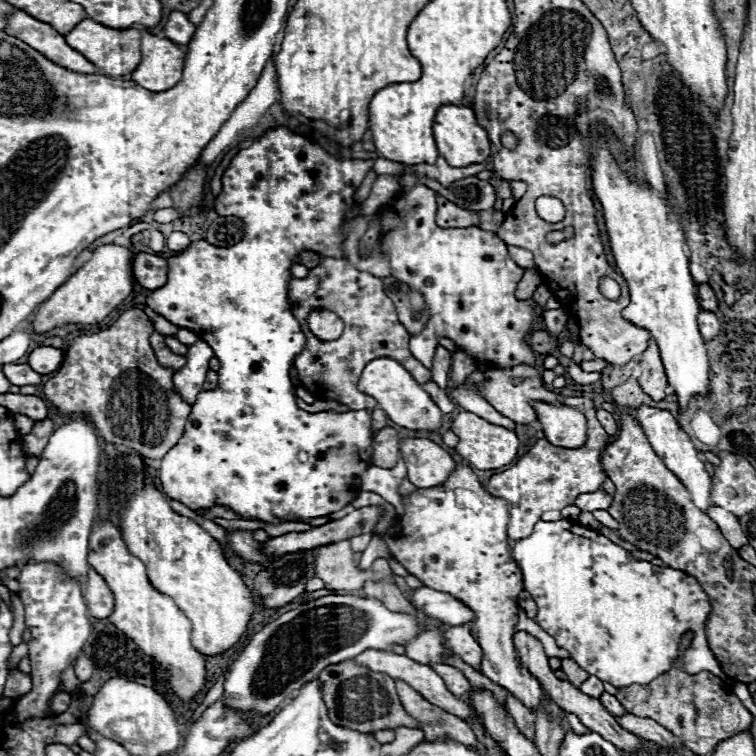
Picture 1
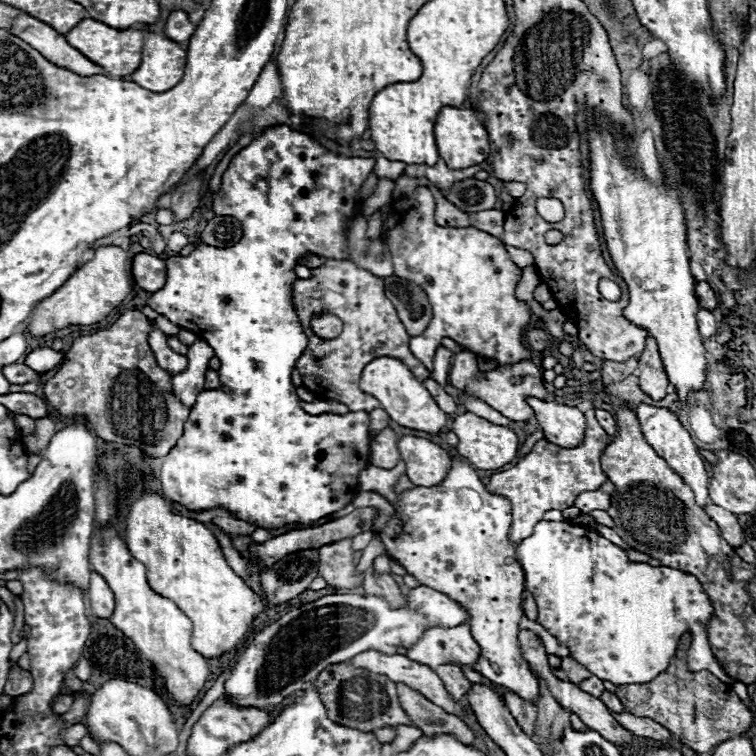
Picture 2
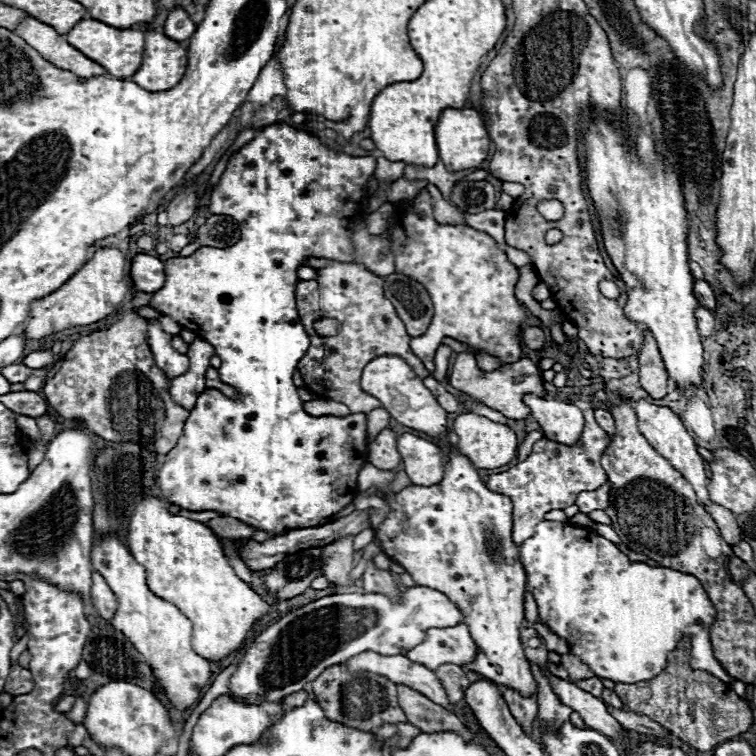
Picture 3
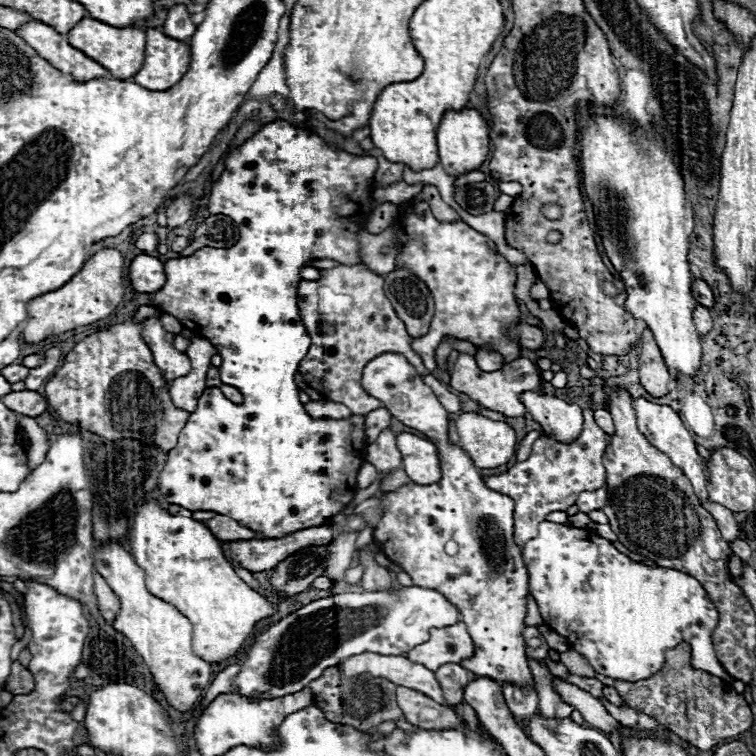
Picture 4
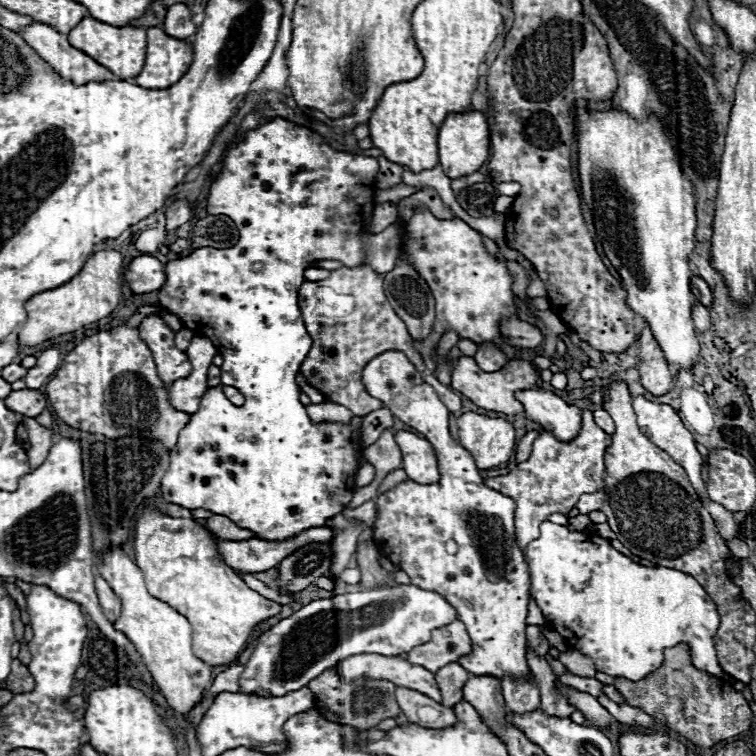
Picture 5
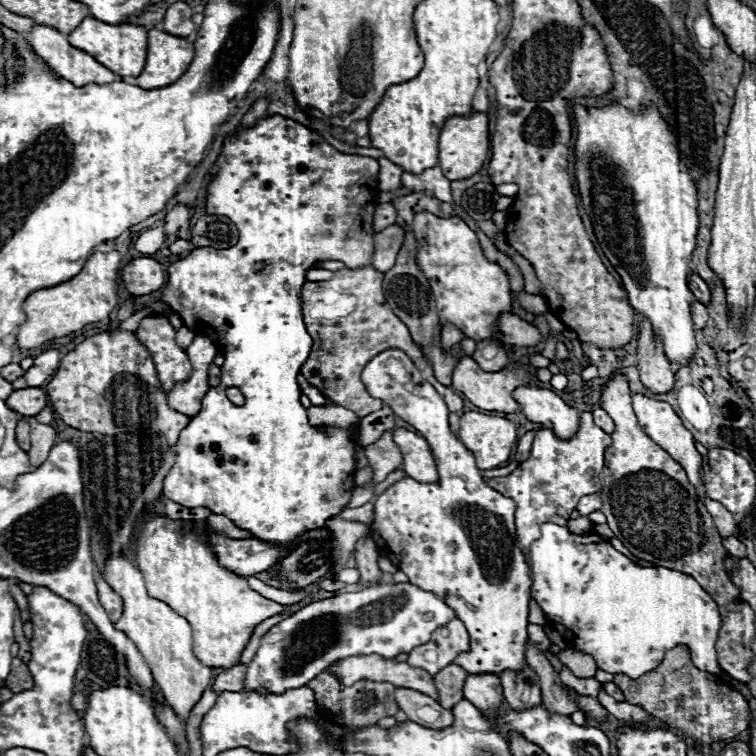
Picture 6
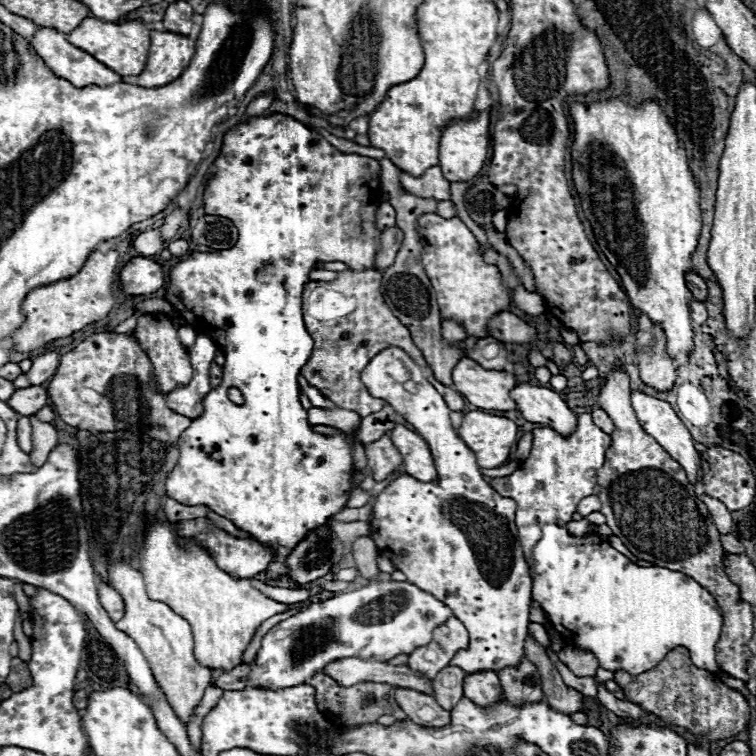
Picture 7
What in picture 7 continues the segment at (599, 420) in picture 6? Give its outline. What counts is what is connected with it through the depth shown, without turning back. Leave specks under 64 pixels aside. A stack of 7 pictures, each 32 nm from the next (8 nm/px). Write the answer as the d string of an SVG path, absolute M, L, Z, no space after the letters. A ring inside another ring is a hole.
M594 408L594 412L592 412L592 420L594 420L594 424L602 430L602 432L606 432L606 434L612 434L612 430L614 430L614 424L612 424L612 420L608 418L608 414L604 412L604 410L600 410L600 408Z

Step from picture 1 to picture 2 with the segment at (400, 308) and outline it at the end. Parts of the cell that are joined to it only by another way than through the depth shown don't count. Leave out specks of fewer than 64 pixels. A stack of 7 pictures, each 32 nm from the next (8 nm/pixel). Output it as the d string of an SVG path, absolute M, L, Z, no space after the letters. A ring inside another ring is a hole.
M398 276L384 278L384 290L396 306L398 316L406 326L408 334L420 336L432 318L432 306L428 302L426 292L418 284L412 284Z

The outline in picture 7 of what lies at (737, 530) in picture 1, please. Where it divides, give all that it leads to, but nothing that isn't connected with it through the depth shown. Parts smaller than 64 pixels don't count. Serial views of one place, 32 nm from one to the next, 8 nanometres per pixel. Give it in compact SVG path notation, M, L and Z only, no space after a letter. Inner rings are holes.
M700 494L698 498L700 498L706 506L708 506L710 514L712 514L712 520L714 520L716 528L718 528L722 534L724 534L724 532L734 532L734 522L732 522L732 516L730 516L728 508L726 508L720 500L716 500L716 498L708 496L708 494Z

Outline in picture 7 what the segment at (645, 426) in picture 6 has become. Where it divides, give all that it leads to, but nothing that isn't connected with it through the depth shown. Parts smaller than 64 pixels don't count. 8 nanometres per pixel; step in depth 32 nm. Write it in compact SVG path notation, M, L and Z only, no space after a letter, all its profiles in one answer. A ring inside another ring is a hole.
M634 390L632 392L632 406L638 414L638 420L642 424L642 428L676 460L680 462L680 466L686 470L688 474L688 480L692 484L696 484L696 474L698 474L698 468L700 468L700 454L696 452L694 448L694 440L688 432L688 428L682 424L682 420L676 416L676 412L672 410L672 406L666 402L666 400L658 400L654 396L648 396L640 390Z

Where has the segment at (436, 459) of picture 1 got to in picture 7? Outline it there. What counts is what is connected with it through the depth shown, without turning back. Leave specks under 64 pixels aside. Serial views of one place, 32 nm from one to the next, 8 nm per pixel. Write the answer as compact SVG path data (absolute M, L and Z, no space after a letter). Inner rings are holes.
M396 424L390 436L404 458L404 472L422 482L432 482L436 478L436 468L426 440L402 424Z

